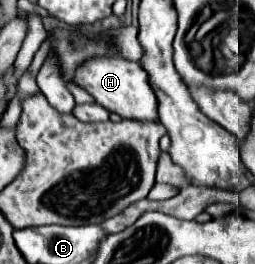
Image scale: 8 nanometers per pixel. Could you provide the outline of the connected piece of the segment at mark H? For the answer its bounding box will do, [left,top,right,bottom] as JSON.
[73,57,159,119]

